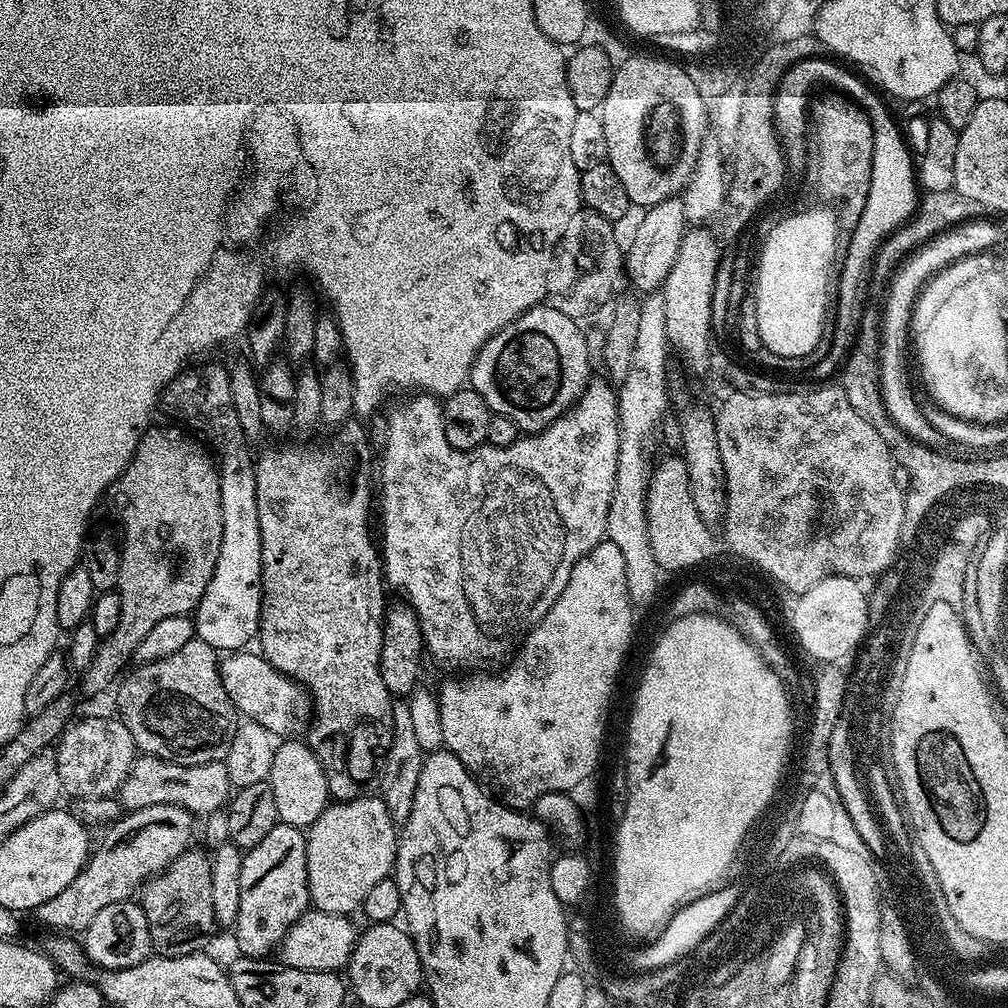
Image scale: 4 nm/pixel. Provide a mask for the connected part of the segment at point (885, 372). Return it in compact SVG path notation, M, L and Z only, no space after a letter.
M969 222L961 224L958 228L950 228L941 232L939 236L928 241L928 243L917 248L911 253L910 259L891 277L892 285L888 288L888 305L884 308L884 321L881 319L878 324L880 334L880 381L884 384L884 392L888 392L888 408L892 408L892 416L912 432L912 436L920 436L924 444L932 444L936 454L944 452L949 456L964 456L967 452L962 446L951 444L951 441L944 440L944 437L937 435L936 431L921 419L920 413L913 407L912 399L909 399L908 387L905 387L904 379L904 330L908 320L908 304L912 302L912 295L915 295L916 288L919 288L920 280L928 275L932 264L952 260L954 257L964 257L973 249L981 245L992 244L997 241L1001 225L984 224L985 222Z

